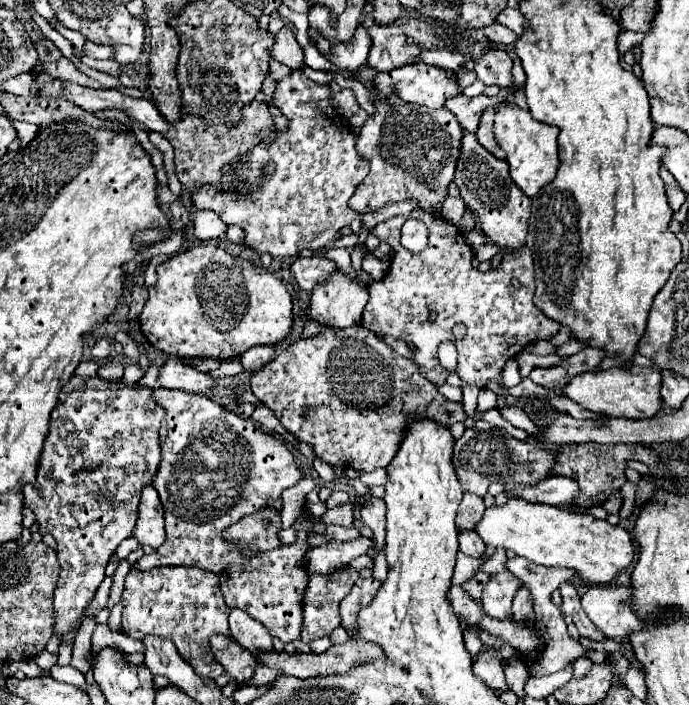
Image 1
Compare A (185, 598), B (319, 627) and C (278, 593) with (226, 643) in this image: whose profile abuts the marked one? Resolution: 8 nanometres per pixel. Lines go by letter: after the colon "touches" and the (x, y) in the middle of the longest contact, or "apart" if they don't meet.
A: touches (213, 651)
B: apart
C: apart

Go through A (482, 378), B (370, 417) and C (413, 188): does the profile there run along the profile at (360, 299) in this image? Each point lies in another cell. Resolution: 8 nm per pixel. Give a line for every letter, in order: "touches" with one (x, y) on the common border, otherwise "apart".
A: touches (365, 305)
B: touches (342, 328)
C: apart

